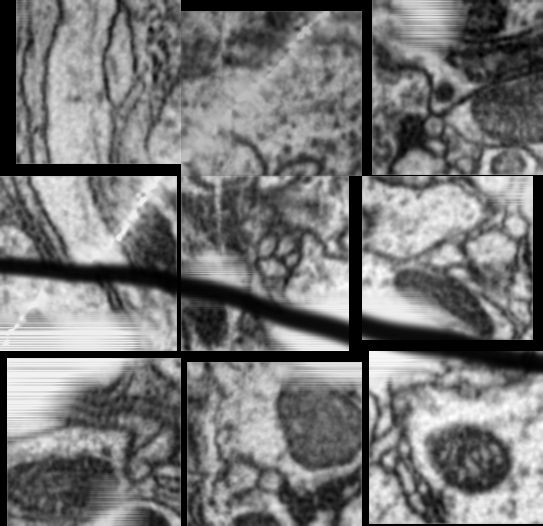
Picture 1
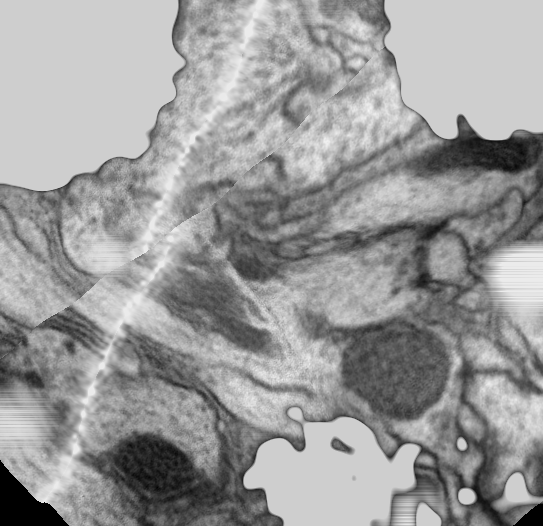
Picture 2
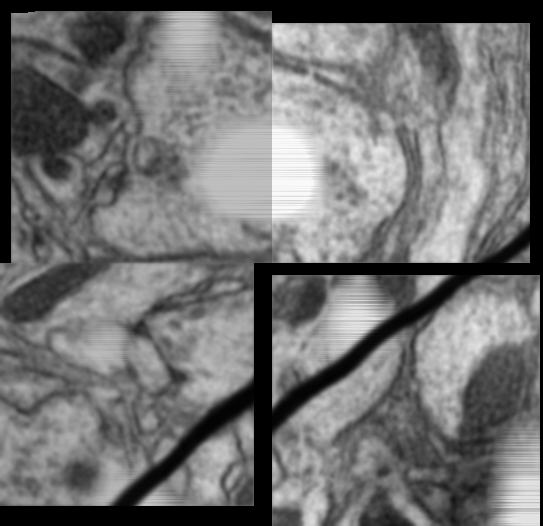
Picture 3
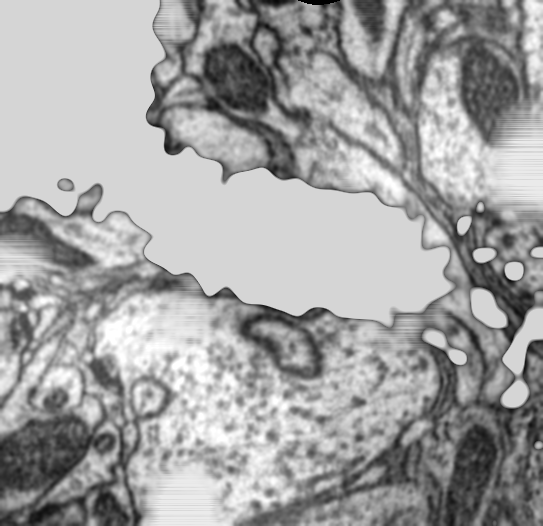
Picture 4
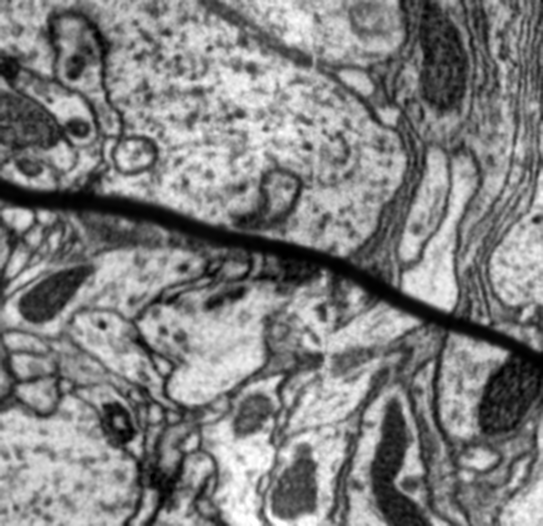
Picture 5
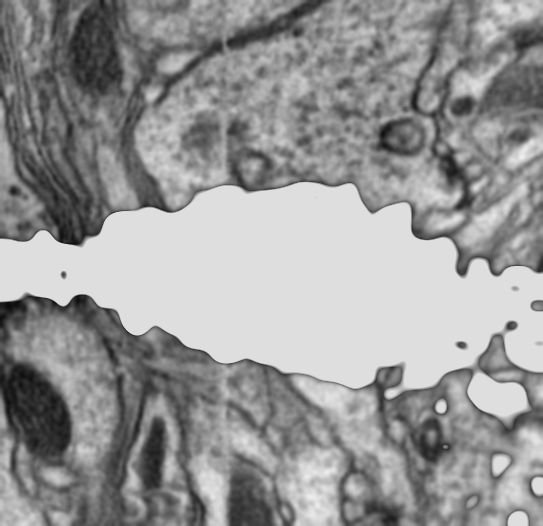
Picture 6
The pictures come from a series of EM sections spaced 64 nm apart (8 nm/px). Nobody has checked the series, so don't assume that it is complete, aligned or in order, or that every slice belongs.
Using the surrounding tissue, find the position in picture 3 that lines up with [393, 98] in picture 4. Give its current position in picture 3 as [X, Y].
[390, 406]

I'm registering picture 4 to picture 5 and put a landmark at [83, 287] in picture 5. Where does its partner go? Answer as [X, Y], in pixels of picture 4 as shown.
[67, 240]

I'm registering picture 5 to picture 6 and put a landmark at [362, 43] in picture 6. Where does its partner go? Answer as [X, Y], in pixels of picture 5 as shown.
[175, 53]

